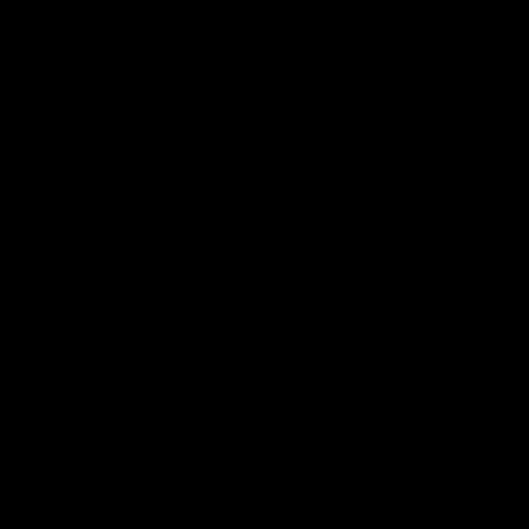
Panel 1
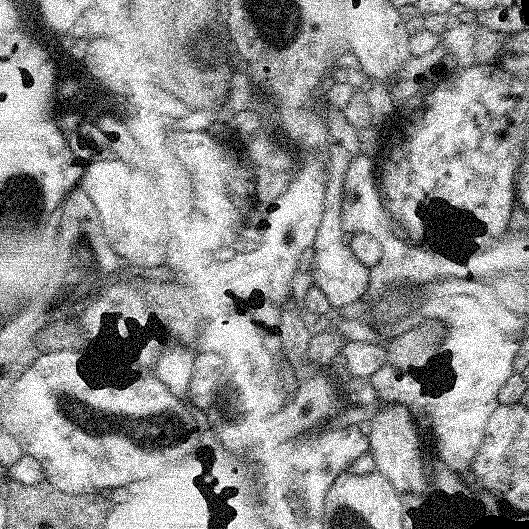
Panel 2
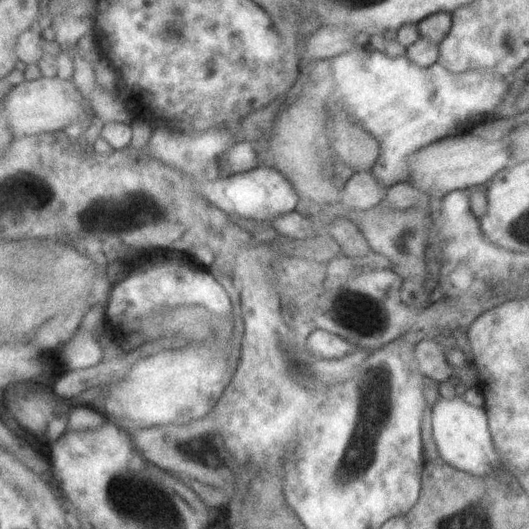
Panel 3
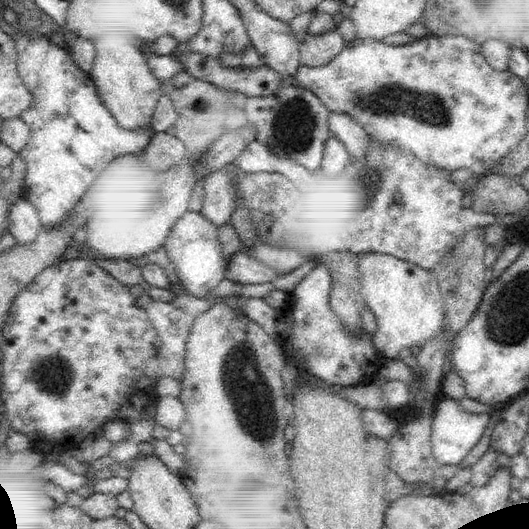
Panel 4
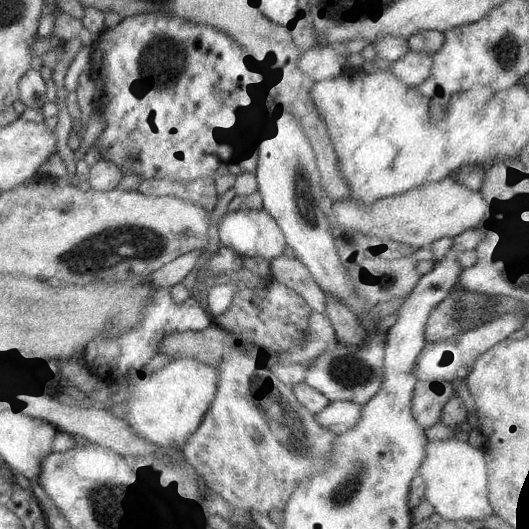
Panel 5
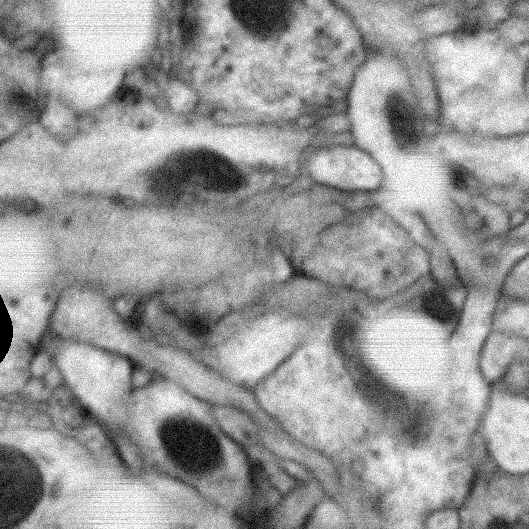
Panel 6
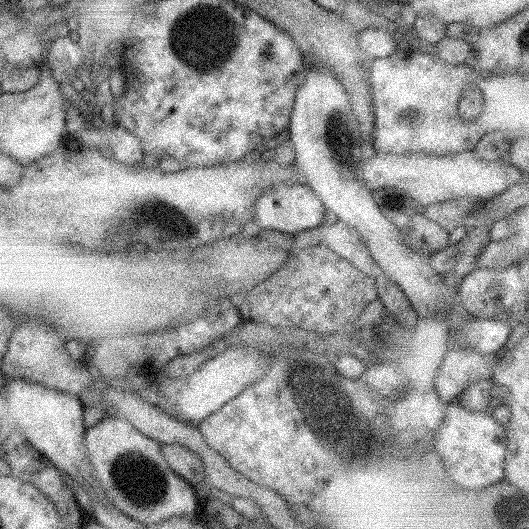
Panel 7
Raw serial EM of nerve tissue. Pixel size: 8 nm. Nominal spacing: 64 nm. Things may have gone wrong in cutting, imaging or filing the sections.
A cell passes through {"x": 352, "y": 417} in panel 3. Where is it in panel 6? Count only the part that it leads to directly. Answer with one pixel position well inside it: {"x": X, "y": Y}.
{"x": 407, "y": 476}

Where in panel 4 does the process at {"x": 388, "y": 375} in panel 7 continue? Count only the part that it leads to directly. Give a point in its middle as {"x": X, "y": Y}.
{"x": 352, "y": 132}

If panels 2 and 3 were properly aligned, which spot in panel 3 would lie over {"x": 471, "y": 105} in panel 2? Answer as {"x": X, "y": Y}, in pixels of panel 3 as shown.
{"x": 132, "y": 21}

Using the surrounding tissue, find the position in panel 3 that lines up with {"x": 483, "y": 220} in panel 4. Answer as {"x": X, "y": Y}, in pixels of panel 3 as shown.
{"x": 239, "y": 488}

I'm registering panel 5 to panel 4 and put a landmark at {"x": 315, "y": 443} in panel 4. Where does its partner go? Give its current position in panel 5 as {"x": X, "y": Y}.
{"x": 40, "y": 307}

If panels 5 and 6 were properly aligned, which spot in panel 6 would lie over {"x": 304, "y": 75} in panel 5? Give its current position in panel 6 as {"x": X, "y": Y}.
{"x": 408, "y": 33}

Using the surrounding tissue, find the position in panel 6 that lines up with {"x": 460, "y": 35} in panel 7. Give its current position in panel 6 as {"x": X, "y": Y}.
{"x": 528, "y": 13}

